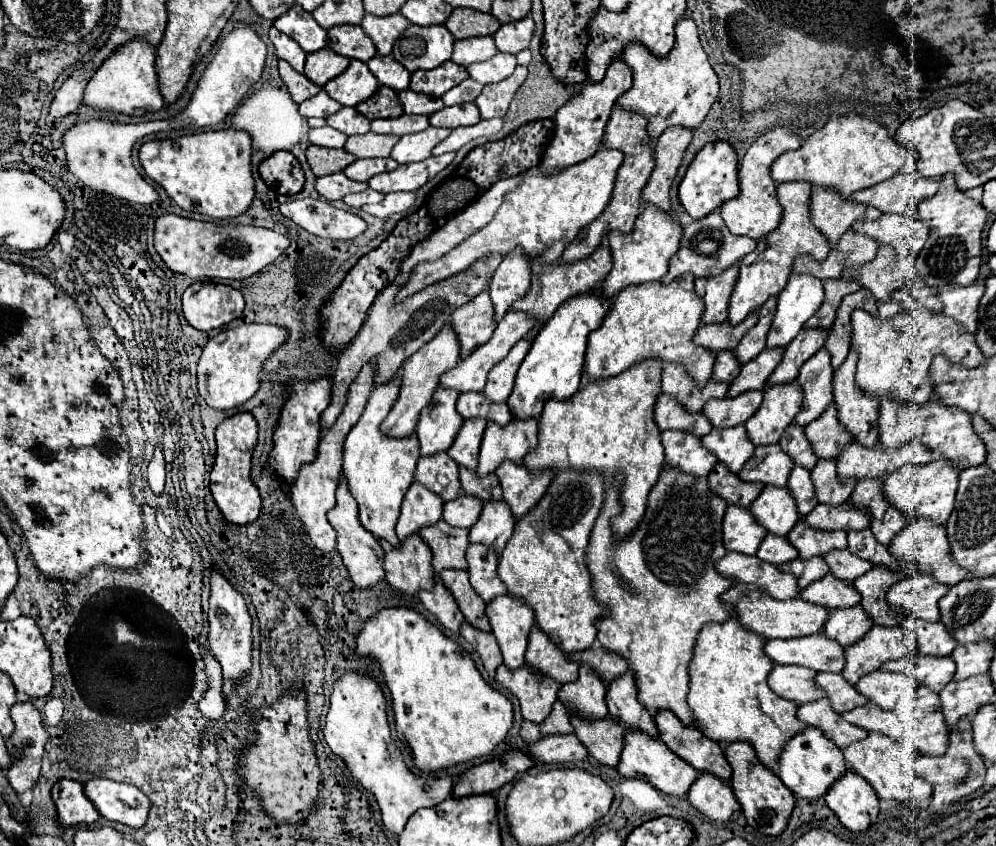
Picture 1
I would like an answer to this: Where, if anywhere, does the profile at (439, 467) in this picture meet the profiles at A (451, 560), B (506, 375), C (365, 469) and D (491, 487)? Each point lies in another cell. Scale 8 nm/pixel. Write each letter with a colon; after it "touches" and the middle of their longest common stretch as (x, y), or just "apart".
A: apart
B: apart
C: touches (415, 468)
D: touches (459, 480)

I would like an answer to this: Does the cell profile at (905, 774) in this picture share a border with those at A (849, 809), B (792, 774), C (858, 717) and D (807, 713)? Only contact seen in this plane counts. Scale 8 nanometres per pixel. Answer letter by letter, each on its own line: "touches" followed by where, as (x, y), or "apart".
A: touches (866, 782)
B: touches (843, 759)
C: touches (885, 735)
D: touches (855, 741)

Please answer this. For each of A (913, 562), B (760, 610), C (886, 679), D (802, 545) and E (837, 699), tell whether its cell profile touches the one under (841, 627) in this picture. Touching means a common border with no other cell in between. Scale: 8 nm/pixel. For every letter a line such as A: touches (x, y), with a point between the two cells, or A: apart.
A: apart
B: touches (824, 622)
C: apart
D: apart
E: apart

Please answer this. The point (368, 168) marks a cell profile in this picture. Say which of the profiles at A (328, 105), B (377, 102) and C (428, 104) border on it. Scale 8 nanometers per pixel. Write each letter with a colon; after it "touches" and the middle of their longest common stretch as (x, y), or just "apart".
A: apart
B: apart
C: apart

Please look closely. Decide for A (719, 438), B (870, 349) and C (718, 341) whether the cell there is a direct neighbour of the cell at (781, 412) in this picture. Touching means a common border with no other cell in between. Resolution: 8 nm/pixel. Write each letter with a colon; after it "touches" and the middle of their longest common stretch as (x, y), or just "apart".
A: touches (747, 436)
B: apart
C: apart

